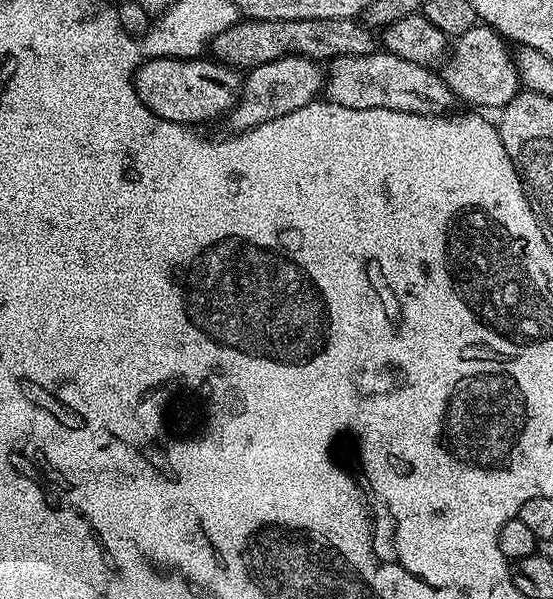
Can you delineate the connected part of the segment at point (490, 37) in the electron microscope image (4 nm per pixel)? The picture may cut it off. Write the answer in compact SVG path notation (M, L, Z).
M484 23L468 29L453 41L440 75L459 101L475 104L478 110L501 110L520 91L518 67L514 64L511 45L495 28Z

